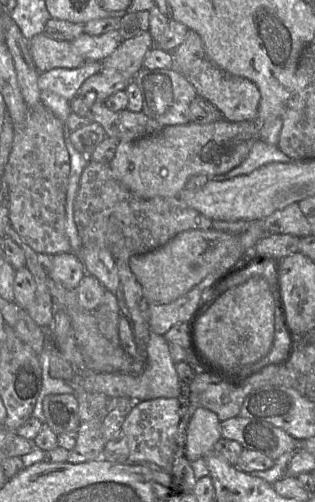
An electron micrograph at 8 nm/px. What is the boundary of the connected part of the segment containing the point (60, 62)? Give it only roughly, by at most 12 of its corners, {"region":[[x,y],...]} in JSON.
{"region":[[45,33],[29,41],[39,72],[76,69],[86,60],[71,42]]}

